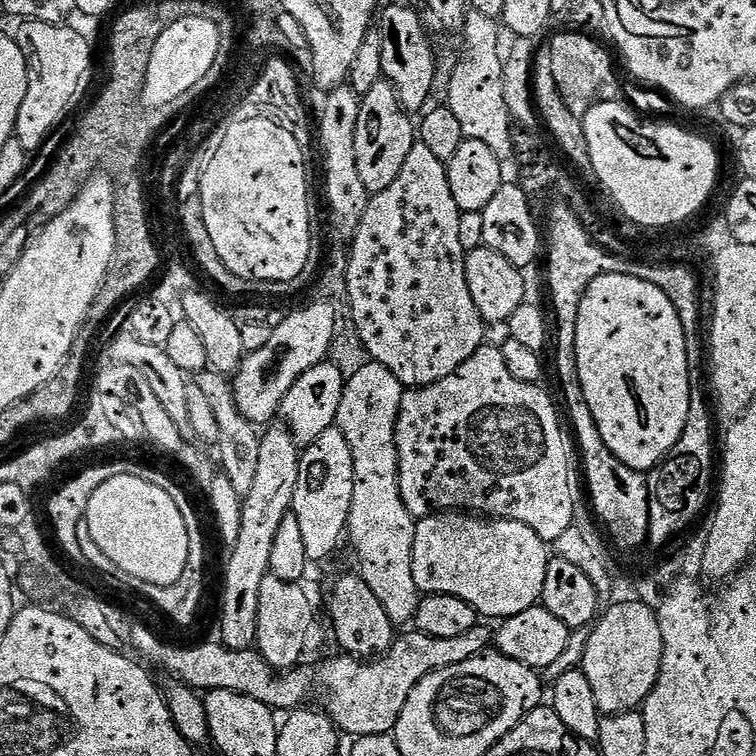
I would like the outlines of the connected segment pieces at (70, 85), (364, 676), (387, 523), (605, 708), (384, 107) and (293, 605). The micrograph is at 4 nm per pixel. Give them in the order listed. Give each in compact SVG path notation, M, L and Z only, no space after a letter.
M29 20L19 25L20 33L15 33L17 44L26 49L30 57L30 75L28 77L28 93L22 102L22 110L18 110L16 119L15 139L22 142L22 146L29 154L36 154L40 143L52 132L52 127L75 106L80 100L80 95L88 88L92 80L92 48L88 40L80 32L68 28L64 24L47 24L37 20Z
M483 626L471 628L466 634L458 634L458 638L434 638L419 630L411 631L401 640L400 637L393 639L392 649L371 662L339 654L317 670L319 703L341 733L349 732L352 738L391 733L402 714L402 706L406 706L408 695L414 686L418 686L418 682L422 682L422 678L443 668L458 666L458 662L466 662L471 656L481 655L494 640L493 629Z
M367 362L353 376L347 377L342 402L338 406L336 424L344 433L350 446L350 454L354 458L354 498L350 502L350 514L346 529L347 539L352 539L356 547L356 560L360 563L358 574L374 590L374 598L382 602L382 610L392 619L393 625L400 626L415 621L416 611L420 605L422 594L414 582L414 530L416 520L406 510L406 502L402 502L400 493L400 475L398 474L398 450L396 449L396 423L400 413L400 403L406 391L403 384L386 366L375 362Z
M636 598L607 608L588 632L582 670L586 678L590 678L590 686L594 686L594 698L601 713L630 712L643 705L660 673L664 653L660 618L650 606L640 604Z
M381 78L363 93L360 101L354 154L358 178L362 178L362 186L369 194L386 190L386 186L390 186L390 182L394 182L394 178L402 174L402 166L406 166L410 150L418 143L417 125L404 113L400 100L402 101L401 93L392 81Z
M269 574L258 590L258 622L255 647L268 665L277 670L291 670L301 663L308 635L312 632L312 600L299 583L291 584Z

